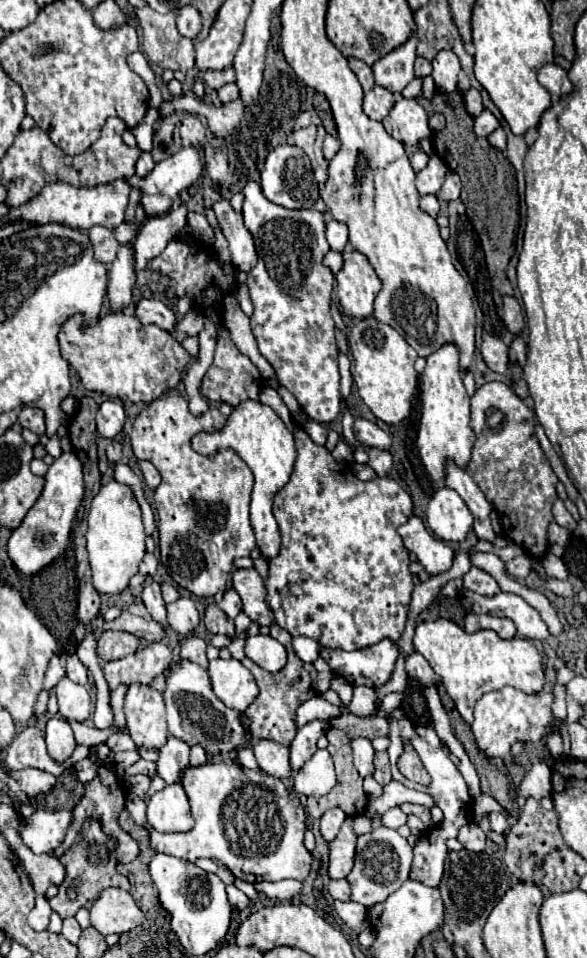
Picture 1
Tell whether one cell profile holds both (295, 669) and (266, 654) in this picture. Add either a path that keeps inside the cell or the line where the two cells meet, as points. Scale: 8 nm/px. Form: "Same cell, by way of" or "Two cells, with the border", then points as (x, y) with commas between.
Two cells, with the border (246, 659), (251, 659), (257, 666), (260, 666), (267, 672), (279, 672), (285, 666), (287, 659), (285, 647), (281, 644)

